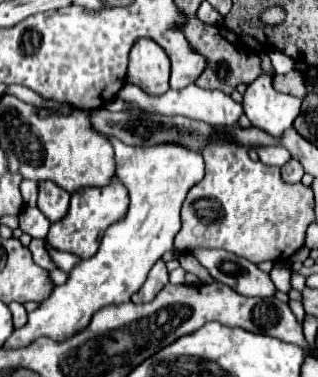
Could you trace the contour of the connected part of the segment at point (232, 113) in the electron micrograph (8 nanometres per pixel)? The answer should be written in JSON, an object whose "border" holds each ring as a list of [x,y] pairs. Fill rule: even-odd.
{"border":[[[126,83],[117,94],[117,97],[135,103],[139,109],[145,112],[157,112],[164,116],[188,116],[194,120],[204,120],[210,126],[236,126],[242,112],[242,104],[234,102],[228,94],[222,94],[220,90],[202,90],[196,84],[182,88],[182,90],[168,90],[166,94],[157,97],[149,96],[139,87]]]}

